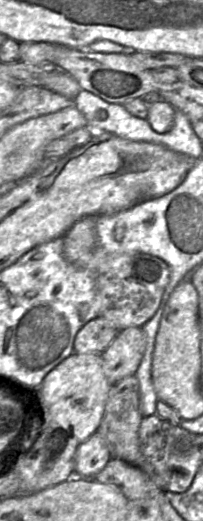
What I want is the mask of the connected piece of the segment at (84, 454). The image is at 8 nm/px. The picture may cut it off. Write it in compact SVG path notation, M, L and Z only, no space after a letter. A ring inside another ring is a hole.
M96 431L79 445L75 454L75 473L79 477L94 478L111 459L111 453Z

